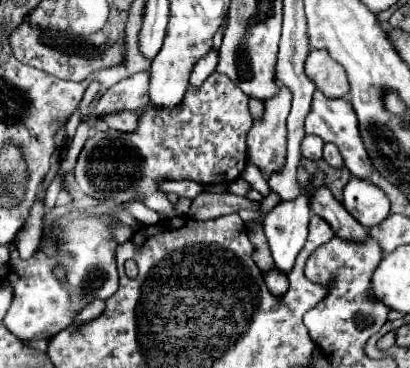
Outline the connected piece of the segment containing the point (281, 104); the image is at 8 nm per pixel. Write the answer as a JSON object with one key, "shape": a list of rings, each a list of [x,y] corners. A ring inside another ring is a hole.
{"shape":[[[281,85],[277,95],[265,99],[265,111],[247,133],[247,159],[269,177],[285,163],[285,121],[291,109],[291,91]]]}

